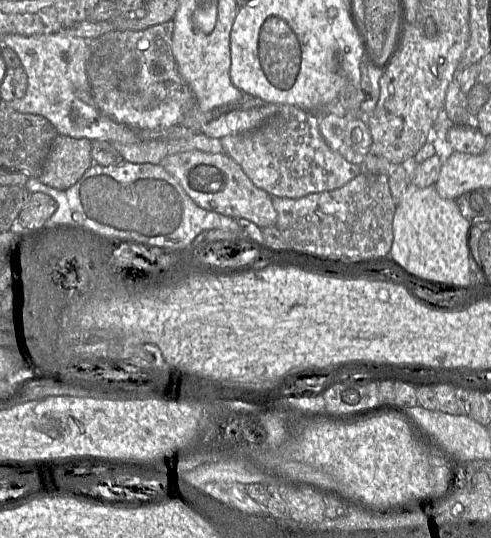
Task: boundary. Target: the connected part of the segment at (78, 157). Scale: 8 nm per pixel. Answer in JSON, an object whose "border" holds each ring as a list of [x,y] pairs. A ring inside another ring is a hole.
{"border":[[[59,134],[52,143],[38,180],[55,189],[66,190],[74,185],[92,165],[89,139]]]}

